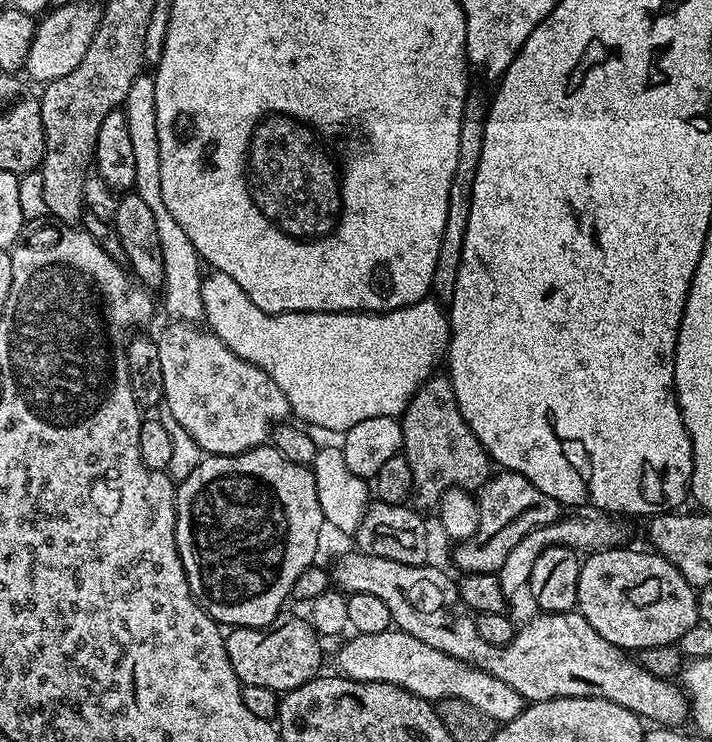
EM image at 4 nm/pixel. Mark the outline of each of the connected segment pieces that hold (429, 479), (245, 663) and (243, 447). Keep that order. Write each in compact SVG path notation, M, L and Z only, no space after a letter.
M433 378L416 393L415 400L409 404L400 420L402 426L402 438L404 447L402 455L410 462L412 471L412 486L415 499L420 499L424 504L435 505L439 501L441 493L449 486L457 486L469 490L479 490L484 487L484 483L490 479L488 464L490 457L470 430L458 410L458 402L454 398L454 390L447 379Z
M288 616L277 619L265 628L232 628L227 633L224 645L226 654L230 658L230 666L234 666L234 674L241 685L266 686L273 688L278 694L283 694L290 688L297 688L310 682L321 671L320 668L320 643L321 637L312 629L307 619Z
M177 325L172 326L164 337L159 337L158 354L162 358L163 399L166 404L168 402L167 411L190 432L194 442L205 453L214 456L236 456L250 448L261 447L270 436L268 420L280 422L289 415L286 398L260 368L238 358L238 354L231 352L211 331L200 331L202 330Z

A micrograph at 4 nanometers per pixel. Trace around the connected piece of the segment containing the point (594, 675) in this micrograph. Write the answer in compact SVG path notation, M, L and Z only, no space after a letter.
M351 550L345 556L336 560L336 565L330 568L330 580L339 591L345 594L357 592L358 594L374 594L390 610L393 625L399 631L410 634L426 646L434 646L434 650L442 650L459 660L466 660L477 667L484 667L488 672L518 690L525 701L553 700L554 698L598 698L618 702L636 713L641 720L651 722L656 726L680 726L688 716L689 697L685 689L679 688L671 679L656 677L650 670L643 667L623 648L612 645L598 634L597 630L586 620L579 610L570 612L546 612L536 614L533 620L515 629L514 635L507 644L497 646L489 644L480 637L476 629L473 613L460 599L460 589L457 581L451 580L440 568L428 568L427 563L403 564L394 562L390 558L378 558L374 554L366 554L359 550Z

